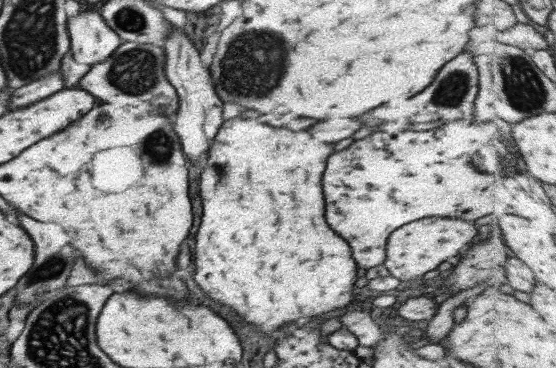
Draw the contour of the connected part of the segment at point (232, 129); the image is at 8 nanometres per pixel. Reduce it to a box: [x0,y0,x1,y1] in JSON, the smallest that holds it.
[195,117,362,335]

